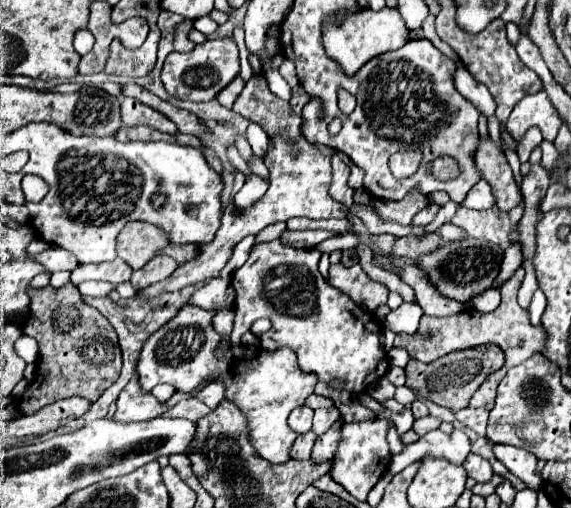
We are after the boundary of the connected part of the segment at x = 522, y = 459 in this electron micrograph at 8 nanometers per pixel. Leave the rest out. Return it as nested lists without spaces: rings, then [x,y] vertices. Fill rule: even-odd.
[[[493,444],[493,452],[499,462],[505,464],[505,468],[517,476],[519,480],[525,482],[529,490],[539,490],[541,488],[541,474],[537,470],[537,458],[517,446],[503,446],[503,444]]]

